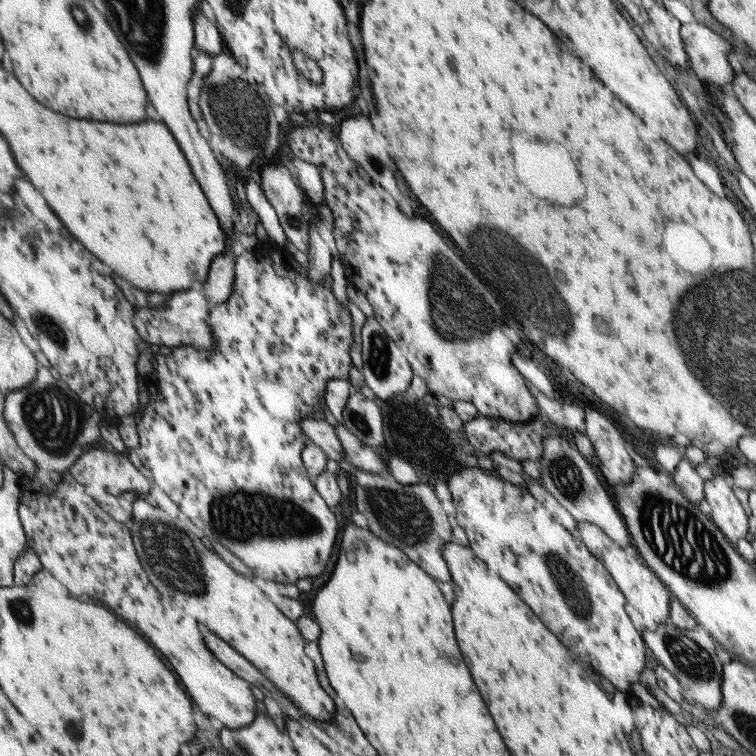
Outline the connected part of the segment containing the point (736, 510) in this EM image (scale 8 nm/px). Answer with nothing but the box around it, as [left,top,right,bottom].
[704,475,748,544]

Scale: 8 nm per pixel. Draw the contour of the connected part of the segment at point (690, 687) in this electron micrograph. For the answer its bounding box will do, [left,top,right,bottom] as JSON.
[644,621,723,714]

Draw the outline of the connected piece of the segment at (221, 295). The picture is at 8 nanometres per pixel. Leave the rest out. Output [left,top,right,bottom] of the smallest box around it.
[202,249,238,306]

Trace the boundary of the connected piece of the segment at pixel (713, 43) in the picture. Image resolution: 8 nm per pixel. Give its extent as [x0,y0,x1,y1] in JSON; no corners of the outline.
[680,22,735,88]

